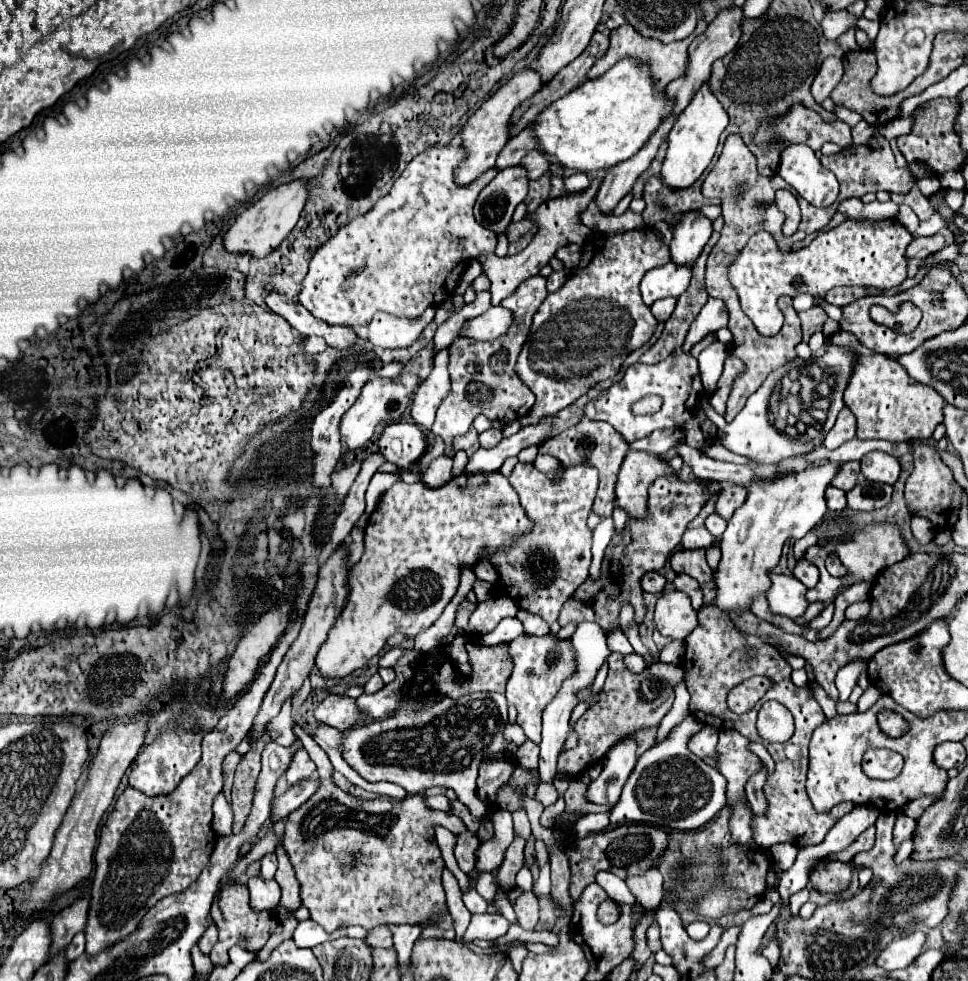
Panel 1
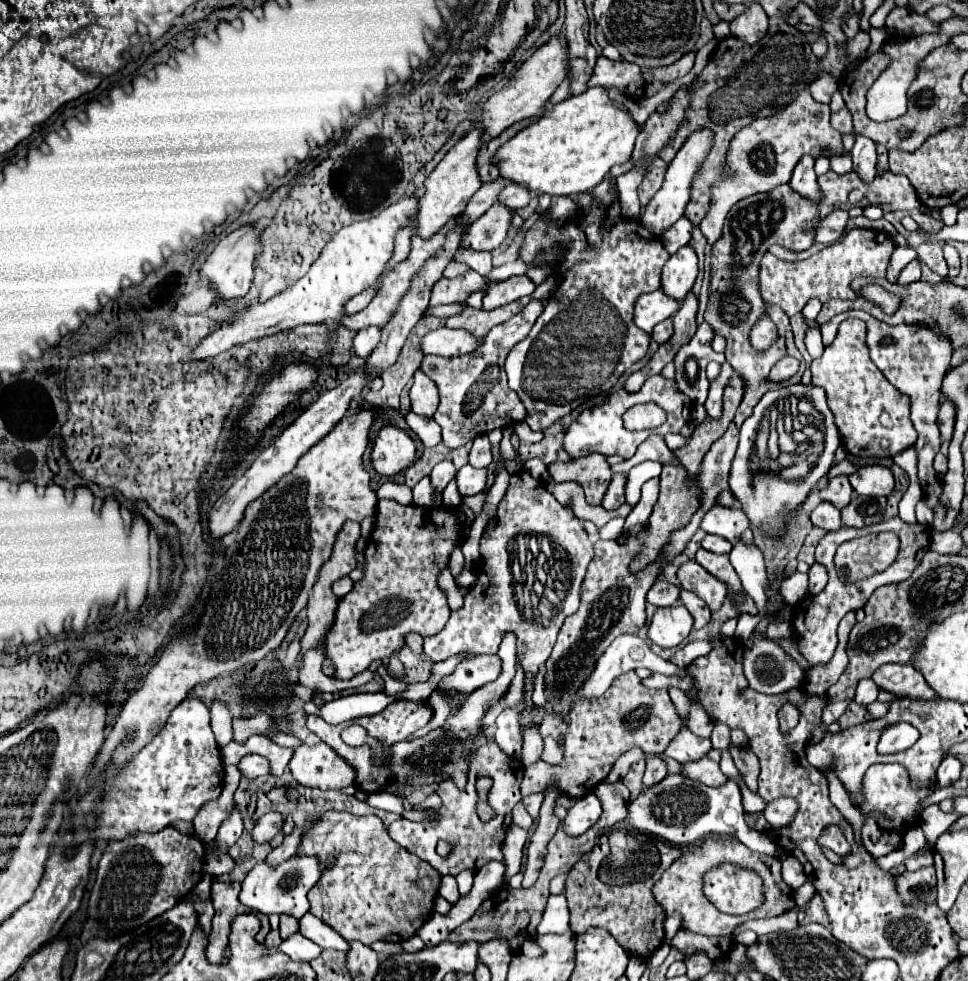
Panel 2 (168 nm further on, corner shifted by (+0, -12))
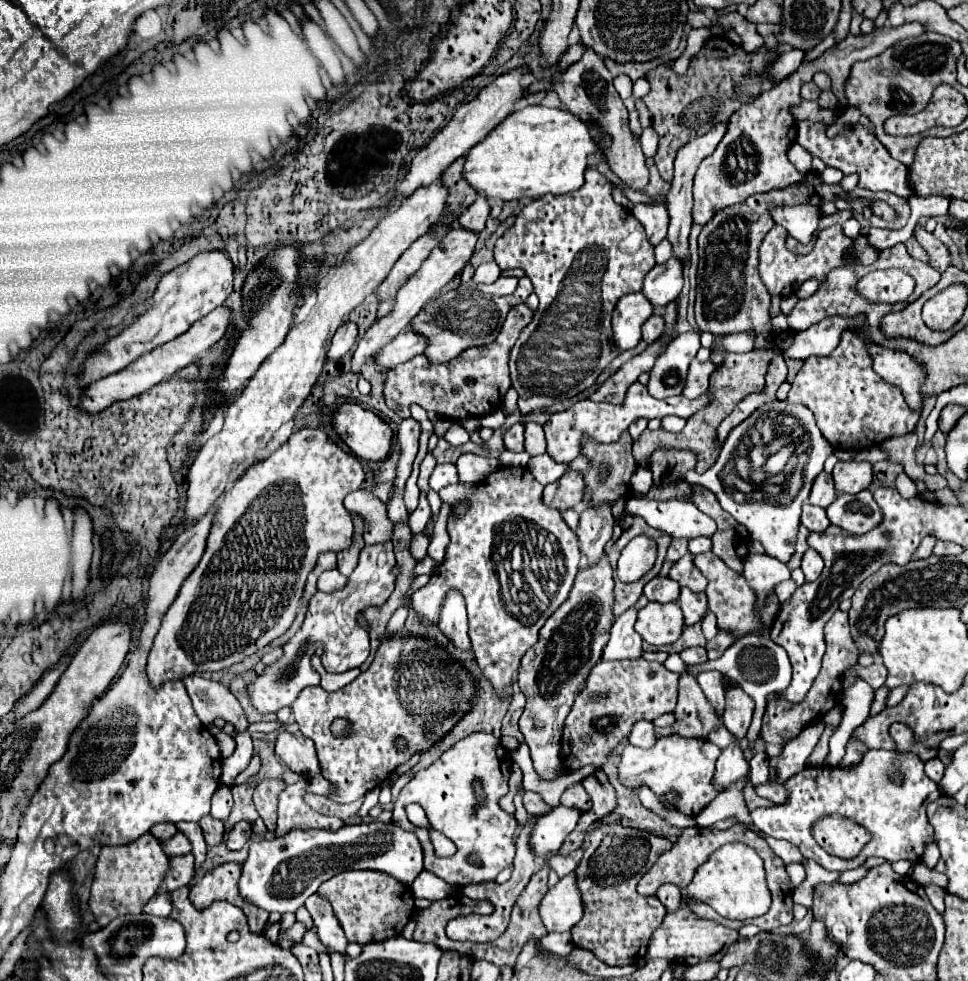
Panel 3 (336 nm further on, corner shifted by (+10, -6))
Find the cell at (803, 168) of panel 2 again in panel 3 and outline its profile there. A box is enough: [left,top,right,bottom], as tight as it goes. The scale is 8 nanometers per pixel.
[789,143,811,173]

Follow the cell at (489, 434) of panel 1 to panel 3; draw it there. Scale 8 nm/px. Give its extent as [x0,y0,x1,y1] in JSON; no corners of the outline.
[457,453,501,483]

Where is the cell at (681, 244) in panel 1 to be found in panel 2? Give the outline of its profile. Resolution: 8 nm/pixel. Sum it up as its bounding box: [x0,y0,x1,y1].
[661,245,697,301]

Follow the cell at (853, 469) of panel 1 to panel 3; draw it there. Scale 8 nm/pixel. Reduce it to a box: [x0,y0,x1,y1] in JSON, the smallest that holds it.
[809,471,837,509]

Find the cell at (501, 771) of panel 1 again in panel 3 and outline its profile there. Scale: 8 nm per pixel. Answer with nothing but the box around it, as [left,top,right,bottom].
[393,733,517,885]

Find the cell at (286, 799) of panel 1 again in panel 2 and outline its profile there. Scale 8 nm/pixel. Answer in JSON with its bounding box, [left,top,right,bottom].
[251,813,283,843]

